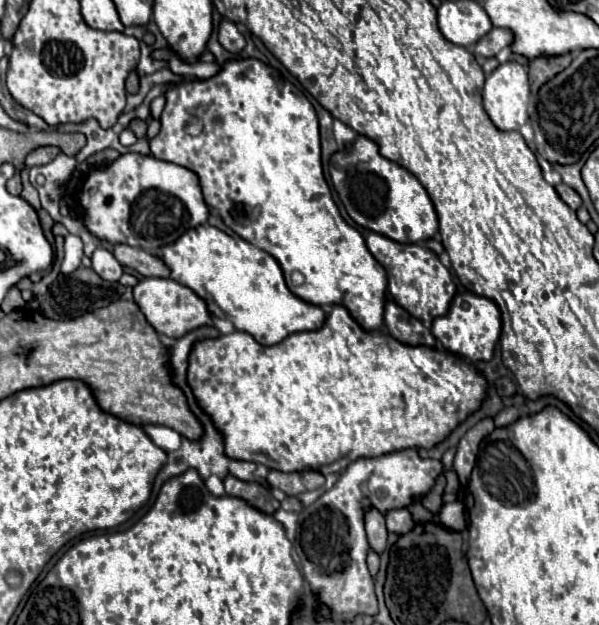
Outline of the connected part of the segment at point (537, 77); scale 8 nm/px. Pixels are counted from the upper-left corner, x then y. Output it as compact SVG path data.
M566 54L566 58L536 58L528 64L528 74L530 74L530 86L532 92L538 94L540 86L552 80L558 72L568 68L572 62L572 56Z

